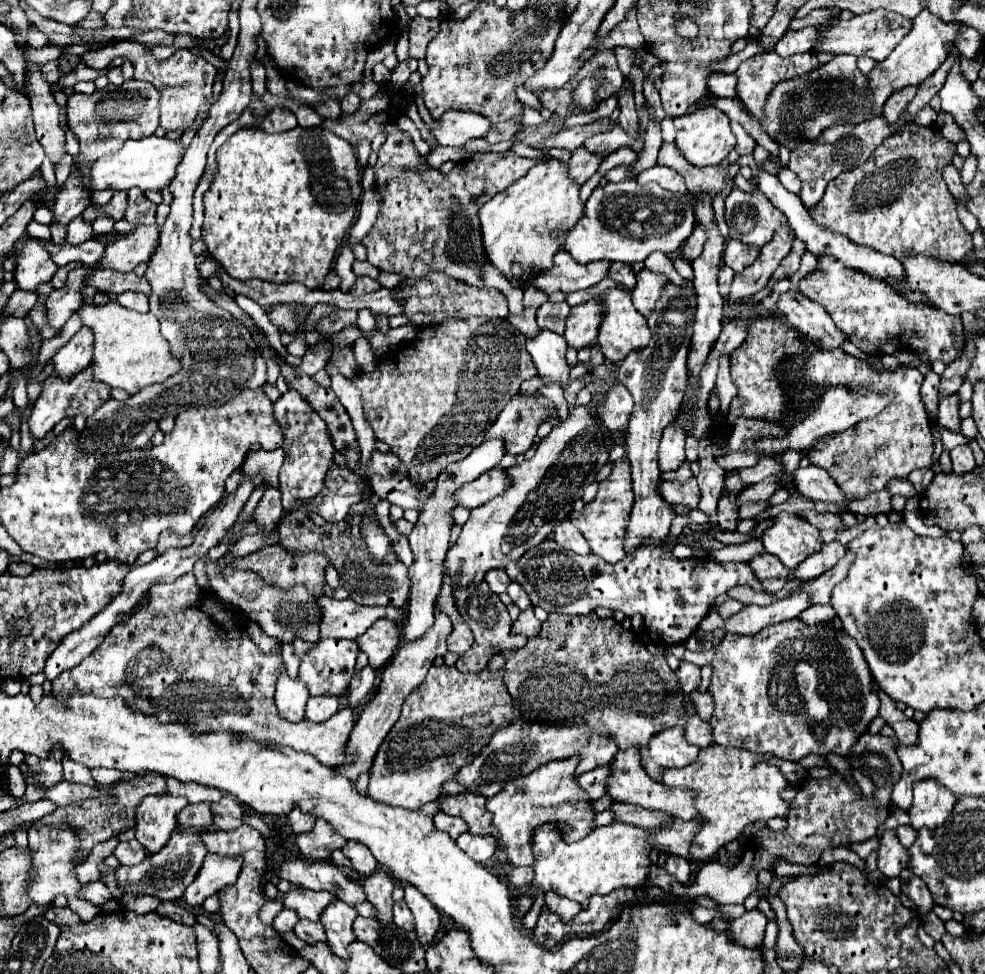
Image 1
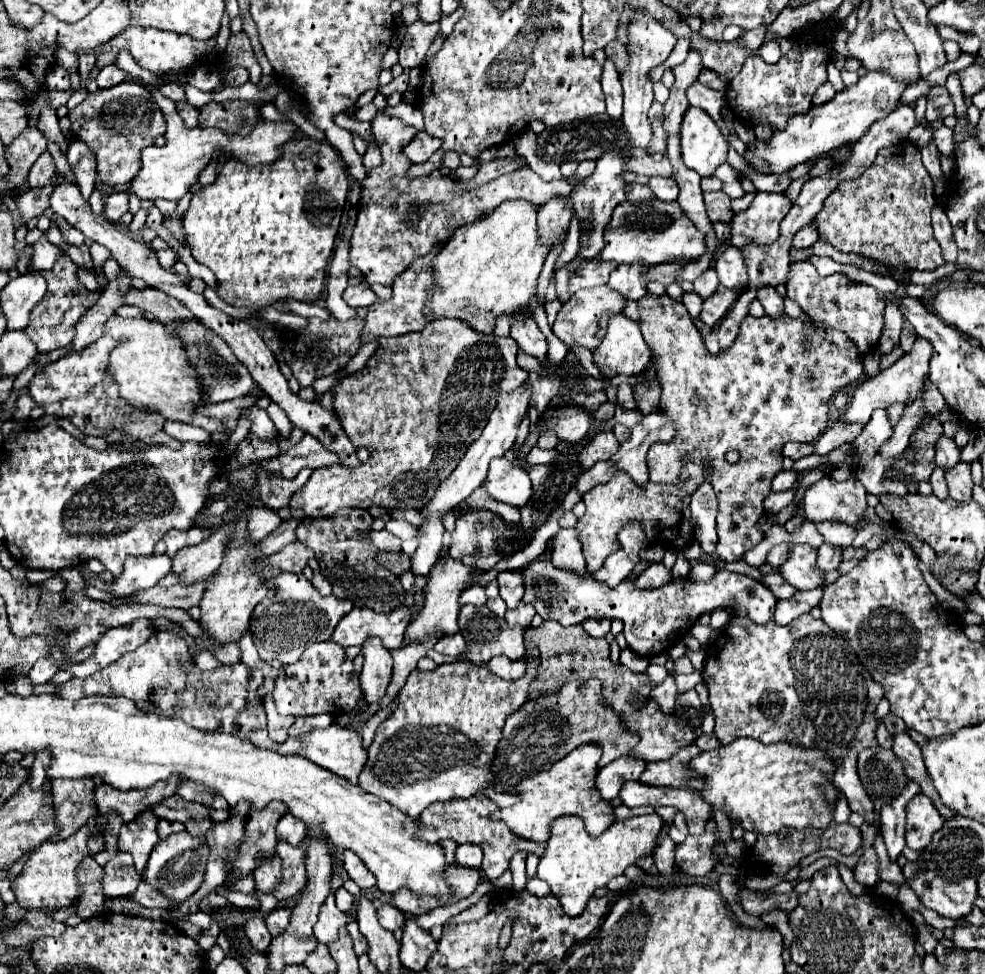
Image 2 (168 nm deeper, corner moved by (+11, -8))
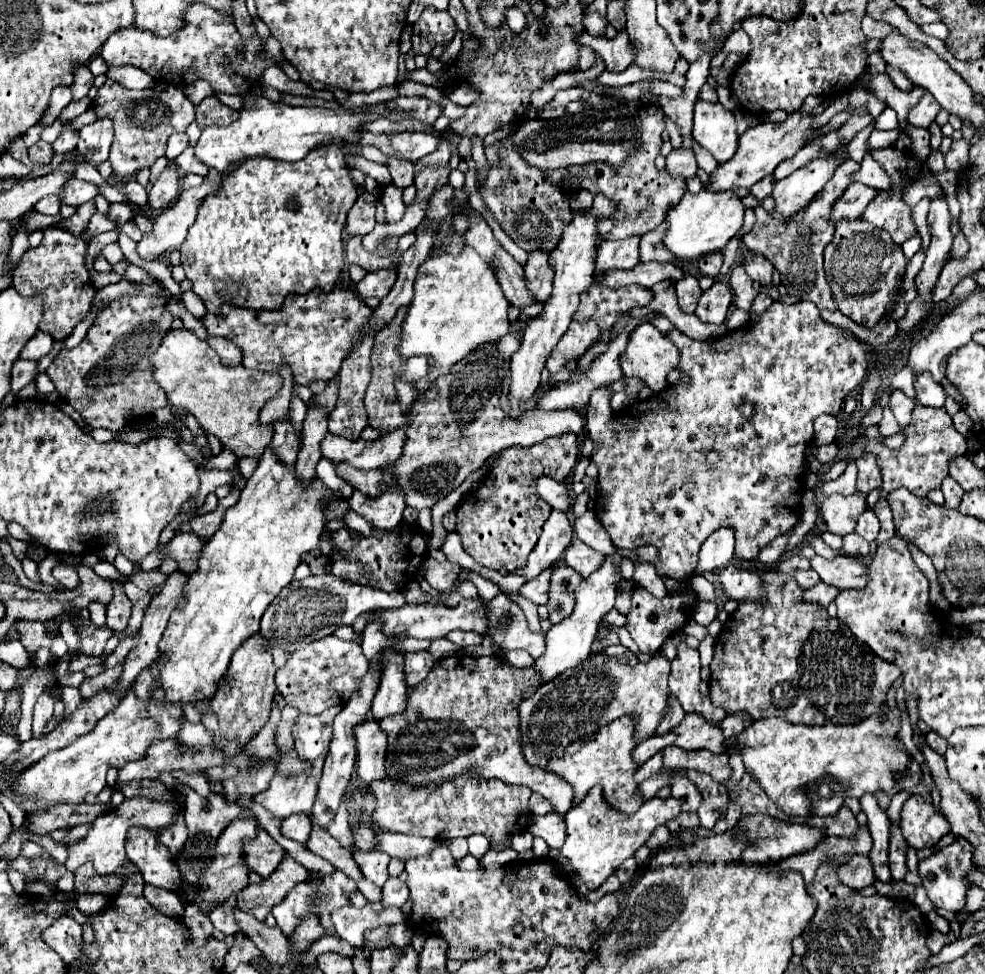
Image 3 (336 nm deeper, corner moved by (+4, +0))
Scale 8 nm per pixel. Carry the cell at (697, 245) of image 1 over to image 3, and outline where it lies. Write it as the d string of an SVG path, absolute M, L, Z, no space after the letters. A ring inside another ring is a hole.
M649 262L649 264L637 264L629 270L615 270L607 274L607 278L599 284L605 284L605 286L637 284L641 288L651 288L657 282L663 282L663 280L675 282L679 278L683 278L683 270L673 262Z

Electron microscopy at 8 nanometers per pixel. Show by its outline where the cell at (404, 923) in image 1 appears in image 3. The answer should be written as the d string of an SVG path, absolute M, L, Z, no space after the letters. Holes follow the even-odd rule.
M391 878L383 886L383 904L385 906L397 906L401 908L409 900L409 888L399 878Z

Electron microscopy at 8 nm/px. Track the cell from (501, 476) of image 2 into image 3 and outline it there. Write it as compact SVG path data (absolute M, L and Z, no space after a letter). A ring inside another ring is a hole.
M539 476L535 478L535 492L537 496L541 496L549 506L557 508L557 510L567 510L571 504L569 498L569 490L565 488L565 484L553 480L551 476Z

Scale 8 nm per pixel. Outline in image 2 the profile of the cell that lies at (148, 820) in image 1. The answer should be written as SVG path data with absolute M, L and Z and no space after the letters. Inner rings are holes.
M146 810L142 816L142 822L134 820L128 824L122 824L120 834L118 834L118 850L122 852L130 852L134 858L134 866L136 870L142 874L148 856L152 852L152 848L160 842L158 834L156 834L156 818L150 810Z

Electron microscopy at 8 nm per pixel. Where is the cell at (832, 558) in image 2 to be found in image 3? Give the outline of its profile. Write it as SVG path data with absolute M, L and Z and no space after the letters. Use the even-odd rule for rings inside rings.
M851 532L847 536L843 536L843 548L841 548L845 554L849 556L857 556L857 554L869 554L869 542L865 542L863 538L859 538L859 534Z

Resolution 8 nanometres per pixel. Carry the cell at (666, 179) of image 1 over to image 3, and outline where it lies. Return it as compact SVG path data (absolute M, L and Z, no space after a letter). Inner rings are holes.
M673 150L667 156L667 166L665 166L667 174L671 178L693 178L697 174L697 162L695 162L695 154L691 154L691 150Z

